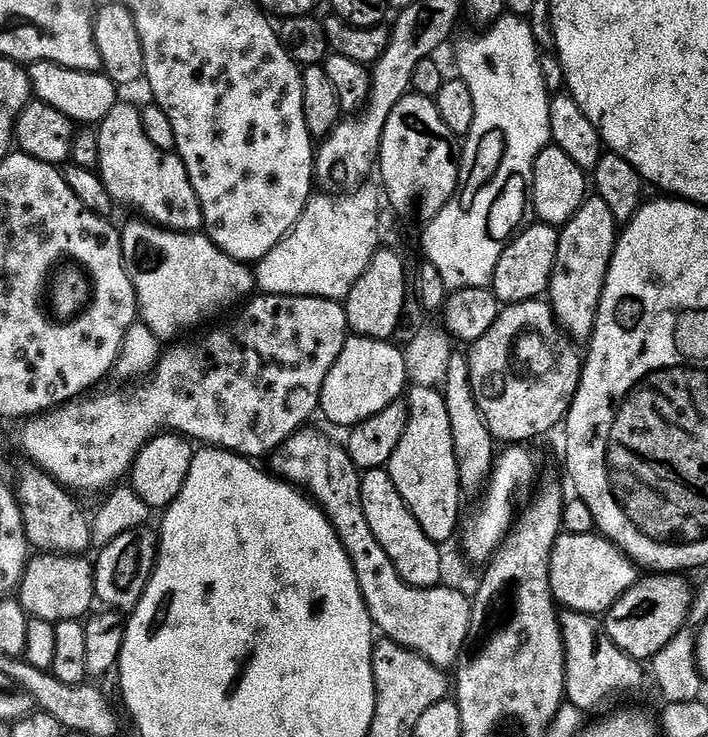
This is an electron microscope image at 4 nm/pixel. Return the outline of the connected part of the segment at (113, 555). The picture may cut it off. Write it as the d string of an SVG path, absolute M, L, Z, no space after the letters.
M151 527L136 528L132 532L121 534L107 546L99 549L94 560L94 575L96 577L96 600L105 609L121 614L130 614L138 606L146 586L150 582L152 572L156 569L156 554L158 551L158 536Z

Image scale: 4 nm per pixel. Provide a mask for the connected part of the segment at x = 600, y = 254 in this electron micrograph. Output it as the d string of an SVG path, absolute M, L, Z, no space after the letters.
M593 195L585 199L581 208L559 229L559 234L556 265L546 296L551 303L552 313L565 333L573 341L588 342L596 329L596 315L616 249L618 225L614 214L610 214L610 206L606 206L600 196Z

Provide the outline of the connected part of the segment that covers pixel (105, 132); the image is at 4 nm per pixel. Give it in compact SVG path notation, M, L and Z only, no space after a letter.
M117 103L114 110L105 120L98 125L100 131L100 165L98 171L104 180L106 190L111 194L117 205L129 204L137 208L141 217L147 218L158 228L167 228L170 232L194 232L199 233L204 227L204 215L198 194L188 177L186 166L181 162L179 155L172 152L164 152L161 148L155 148L146 138L144 129L144 117L141 109L132 104Z

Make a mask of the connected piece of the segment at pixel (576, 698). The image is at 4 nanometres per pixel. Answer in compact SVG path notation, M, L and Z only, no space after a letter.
M564 610L558 616L560 636L564 639L564 691L567 703L576 708L600 708L607 700L612 700L620 691L636 692L646 680L646 668L639 660L624 655L624 651L608 639L601 621L595 615L586 612Z

